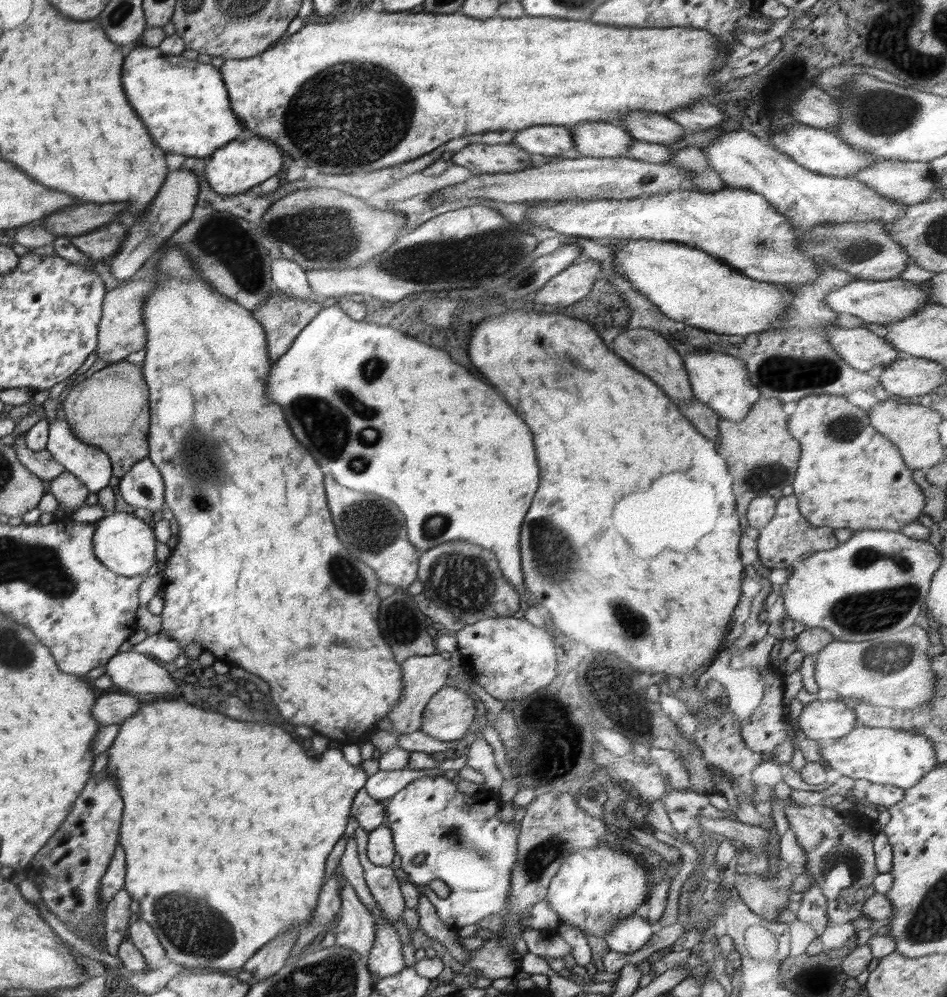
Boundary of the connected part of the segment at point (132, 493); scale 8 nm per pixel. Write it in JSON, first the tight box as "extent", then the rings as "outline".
{"extent":[120,458,165,513],"outline":[[[144,458],[136,462],[120,479],[120,496],[126,504],[136,508],[146,508],[152,513],[165,507],[165,485],[156,466]]]}

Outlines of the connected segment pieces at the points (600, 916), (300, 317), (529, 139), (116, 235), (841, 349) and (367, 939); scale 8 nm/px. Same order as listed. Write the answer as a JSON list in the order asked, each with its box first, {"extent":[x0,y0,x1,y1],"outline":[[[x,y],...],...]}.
[{"extent":[546,844,648,938],"outline":[[[600,844],[596,848],[580,848],[562,862],[562,866],[550,881],[546,900],[561,923],[568,922],[580,928],[584,934],[586,931],[590,935],[603,938],[617,922],[635,914],[636,909],[645,903],[648,897],[645,874],[642,866],[628,851],[616,850],[606,844]]]},{"extent":[252,289,321,363],"outline":[[[275,289],[264,306],[252,310],[254,318],[266,331],[271,363],[276,362],[290,348],[299,332],[321,308],[321,303],[298,300]]]},{"extent":[514,125,576,156],"outline":[[[532,125],[514,132],[514,142],[522,149],[546,156],[576,154],[571,128],[558,125]]]},{"extent":[71,221,128,262],"outline":[[[114,221],[102,226],[101,229],[94,229],[89,233],[75,236],[71,241],[84,256],[97,262],[116,254],[126,233],[128,233],[128,228]]]},{"extent":[826,325,902,372],"outline":[[[834,325],[826,329],[826,338],[840,358],[860,372],[884,366],[902,355],[894,350],[894,346],[890,346],[886,338],[863,327],[843,328]]]},{"extent":[335,880,377,965],"outline":[[[348,880],[342,882],[340,920],[336,924],[335,944],[348,947],[360,954],[364,965],[367,964],[372,950],[377,926],[373,915],[360,903],[356,891]]]}]

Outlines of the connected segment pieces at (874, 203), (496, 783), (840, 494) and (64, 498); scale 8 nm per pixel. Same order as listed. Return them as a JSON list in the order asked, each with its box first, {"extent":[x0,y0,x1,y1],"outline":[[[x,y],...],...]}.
[{"extent":[706,130,906,229],"outline":[[[735,130],[722,133],[710,141],[706,152],[707,161],[709,162],[714,172],[718,172],[718,176],[722,182],[726,182],[728,189],[740,189],[754,192],[763,196],[770,202],[771,206],[776,207],[776,210],[788,218],[788,223],[792,227],[798,229],[807,229],[812,226],[824,223],[843,222],[864,222],[879,220],[889,224],[894,221],[894,218],[900,217],[904,213],[906,206],[890,202],[888,198],[880,196],[878,192],[874,192],[870,186],[866,186],[864,182],[858,182],[852,178],[842,178],[826,176],[817,172],[812,172],[797,162],[794,162],[789,156],[776,150],[771,145],[763,144],[760,138],[747,130]]]},{"extent":[466,739,504,792],"outline":[[[476,739],[471,744],[467,757],[466,766],[474,768],[474,770],[478,770],[478,772],[484,775],[486,779],[484,789],[496,790],[498,792],[504,782],[504,778],[496,767],[492,746],[486,742],[486,739]]]},{"extent":[788,395,926,531],"outline":[[[810,395],[802,397],[797,402],[796,410],[788,418],[788,431],[793,438],[796,438],[801,445],[801,458],[799,466],[792,482],[794,488],[793,496],[797,499],[800,514],[815,527],[830,528],[850,528],[850,530],[894,530],[899,531],[902,526],[916,522],[918,516],[922,516],[922,510],[926,506],[926,496],[912,479],[912,470],[902,459],[898,448],[888,439],[879,434],[874,427],[869,424],[868,412],[866,409],[856,406],[843,395]]]},{"extent":[49,471,89,510],"outline":[[[66,471],[51,480],[49,494],[56,497],[58,504],[64,504],[66,508],[74,510],[85,504],[89,490],[80,478],[76,478],[74,474]]]}]

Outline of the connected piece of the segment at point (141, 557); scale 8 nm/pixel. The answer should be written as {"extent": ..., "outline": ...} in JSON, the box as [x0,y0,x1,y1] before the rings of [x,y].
{"extent":[93,512,157,576],"outline":[[[114,512],[96,522],[97,532],[93,544],[96,556],[110,571],[122,576],[144,576],[144,572],[157,562],[156,536],[133,513]]]}

